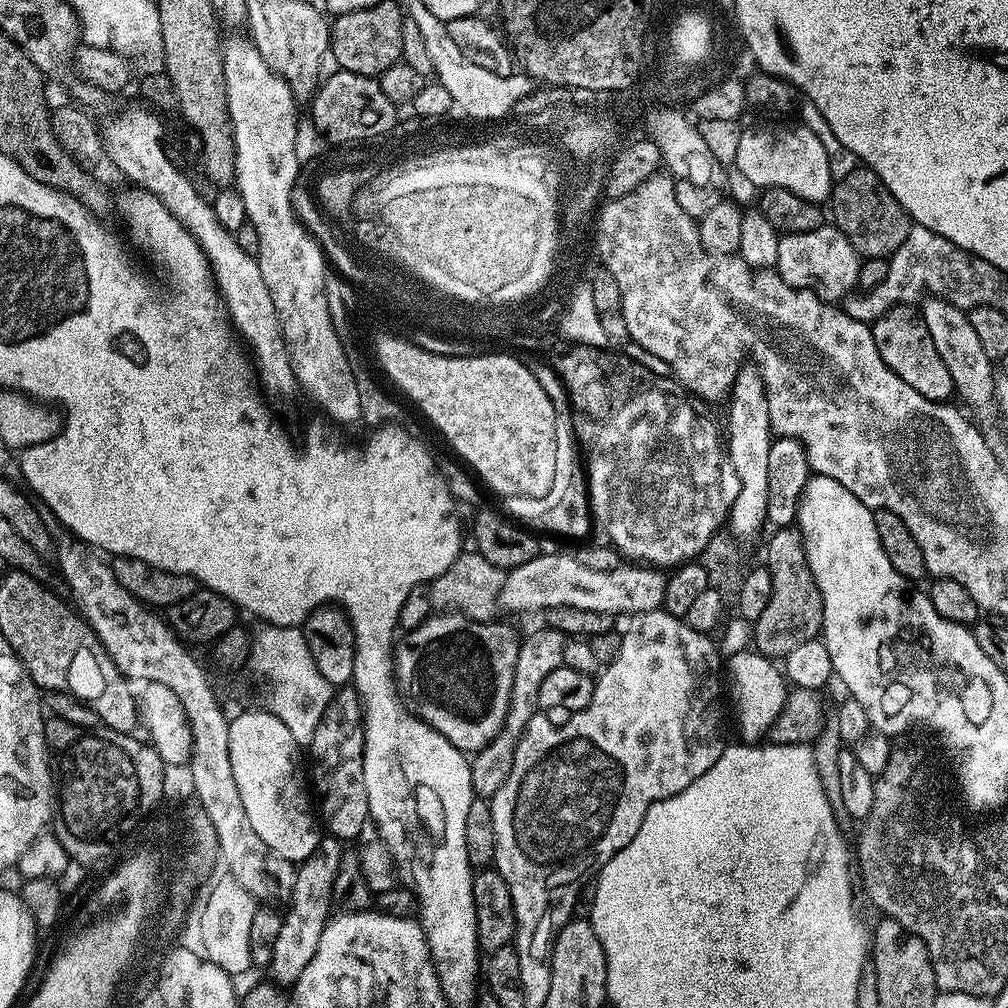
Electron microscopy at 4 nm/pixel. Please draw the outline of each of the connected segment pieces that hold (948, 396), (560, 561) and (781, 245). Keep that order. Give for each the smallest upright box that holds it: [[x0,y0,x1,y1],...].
[[871,306,954,402],[499,554,666,614],[775,226,862,302]]

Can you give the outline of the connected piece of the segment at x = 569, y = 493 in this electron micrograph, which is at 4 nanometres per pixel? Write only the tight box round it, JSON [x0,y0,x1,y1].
[540,363,594,541]

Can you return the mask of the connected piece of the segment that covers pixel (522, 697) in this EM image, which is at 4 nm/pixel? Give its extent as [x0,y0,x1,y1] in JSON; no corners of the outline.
[470,626,566,798]

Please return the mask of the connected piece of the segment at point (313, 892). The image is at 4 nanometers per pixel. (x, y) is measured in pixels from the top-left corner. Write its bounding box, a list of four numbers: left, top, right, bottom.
[268,834,342,986]

